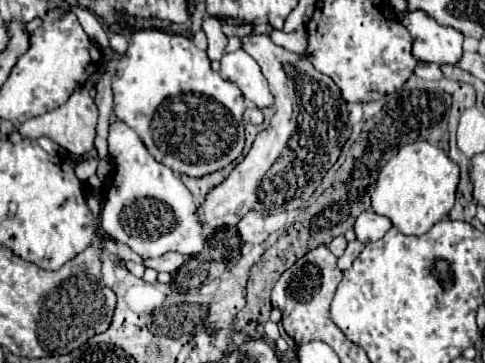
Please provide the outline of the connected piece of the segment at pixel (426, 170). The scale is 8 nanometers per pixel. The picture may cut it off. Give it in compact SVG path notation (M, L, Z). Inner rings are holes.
M412 142L400 148L384 168L380 170L376 188L372 192L372 210L380 216L390 218L390 222L408 236L418 236L428 232L436 222L448 218L454 206L454 192L460 180L458 166L446 156L446 152L430 142Z

